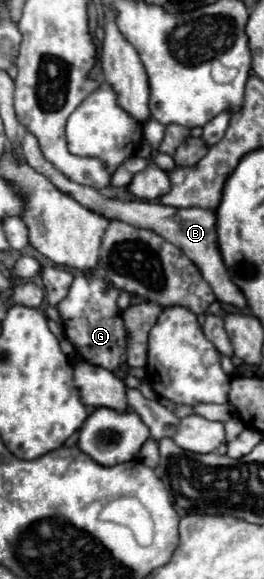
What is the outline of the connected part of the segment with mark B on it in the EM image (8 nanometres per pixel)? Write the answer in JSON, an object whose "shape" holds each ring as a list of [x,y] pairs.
{"shape":[[[24,128],[24,134],[22,134],[22,152],[24,152],[24,160],[26,160],[28,166],[32,166],[42,176],[46,176],[60,192],[72,196],[84,208],[100,214],[106,220],[120,220],[120,222],[132,224],[136,228],[152,230],[152,232],[160,234],[164,240],[168,240],[174,246],[178,246],[200,268],[200,272],[202,272],[204,280],[210,284],[216,300],[220,300],[224,304],[238,306],[238,308],[244,308],[246,306],[246,298],[242,296],[242,292],[238,290],[238,286],[230,280],[230,276],[226,272],[226,266],[222,262],[222,256],[218,252],[218,246],[216,246],[216,220],[214,220],[216,214],[214,212],[202,212],[202,208],[186,208],[186,210],[180,210],[180,208],[170,208],[170,206],[164,206],[164,204],[158,204],[158,202],[144,202],[144,200],[124,202],[124,200],[104,198],[96,188],[90,188],[90,186],[84,186],[84,184],[76,184],[76,182],[68,180],[60,170],[56,170],[42,156],[42,150],[38,146],[36,136],[30,130],[26,130],[26,128]]]}

